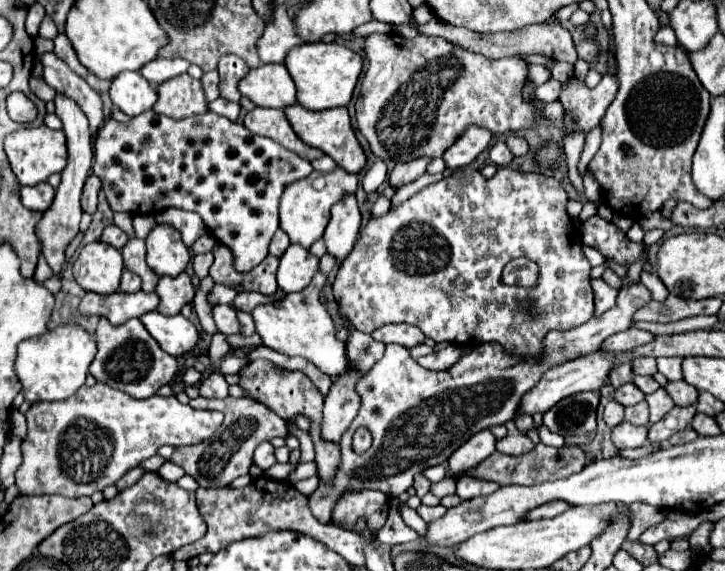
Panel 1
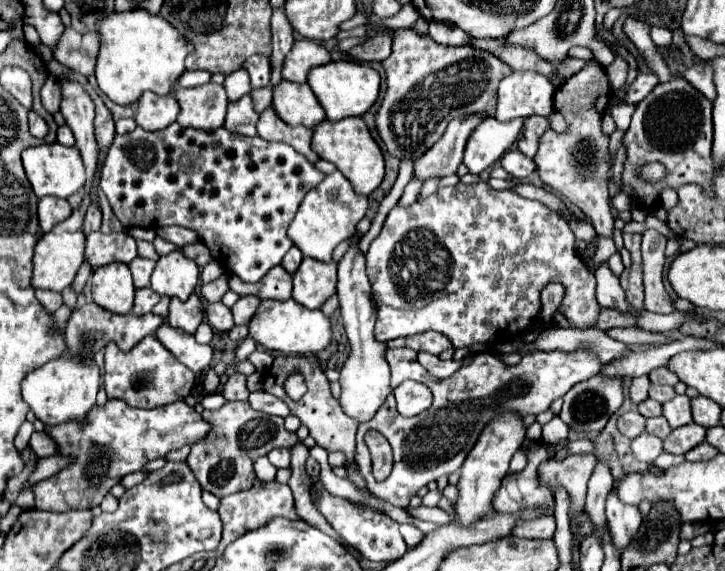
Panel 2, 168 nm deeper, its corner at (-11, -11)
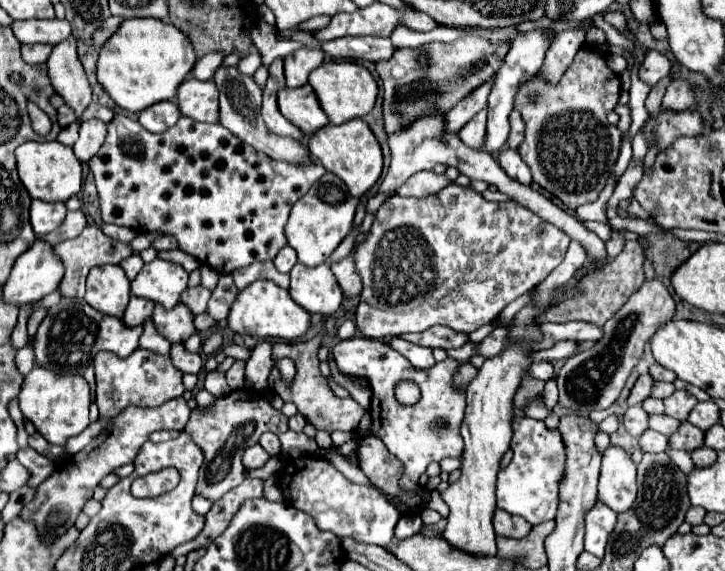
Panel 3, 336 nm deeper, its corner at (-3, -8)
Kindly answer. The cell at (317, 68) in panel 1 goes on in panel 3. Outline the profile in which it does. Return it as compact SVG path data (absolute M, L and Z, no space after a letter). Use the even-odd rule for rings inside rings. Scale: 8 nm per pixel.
M349 61L319 65L319 69L311 73L309 83L315 89L319 103L333 125L341 125L345 121L367 115L377 99L377 81L373 79L373 75L363 65L349 63Z

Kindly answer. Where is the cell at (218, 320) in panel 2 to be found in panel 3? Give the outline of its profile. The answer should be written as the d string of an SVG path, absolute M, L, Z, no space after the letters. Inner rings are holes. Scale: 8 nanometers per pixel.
M201 285L199 287L187 287L183 291L181 303L187 305L193 311L193 315L197 315L197 313L205 313L209 297L211 297L211 291L205 289L205 287L201 287Z

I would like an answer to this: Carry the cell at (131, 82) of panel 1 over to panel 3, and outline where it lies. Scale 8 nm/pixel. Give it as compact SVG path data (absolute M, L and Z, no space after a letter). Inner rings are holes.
M163 101L159 105L153 105L151 109L145 109L139 113L139 123L151 131L151 133L163 133L171 125L175 125L181 117L179 107L173 101Z

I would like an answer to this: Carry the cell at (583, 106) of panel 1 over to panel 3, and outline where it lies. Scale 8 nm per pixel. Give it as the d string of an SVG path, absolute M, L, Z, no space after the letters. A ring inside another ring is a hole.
M647 51L645 63L639 69L639 79L647 85L655 85L659 79L669 77L671 73L671 61L659 53L659 51Z

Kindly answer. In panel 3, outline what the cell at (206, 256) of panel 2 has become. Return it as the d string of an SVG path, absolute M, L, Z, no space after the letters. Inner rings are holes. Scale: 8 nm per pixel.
M159 235L159 237L153 241L153 249L157 249L157 251L177 249L177 241L175 241L175 237L171 237L171 235Z

